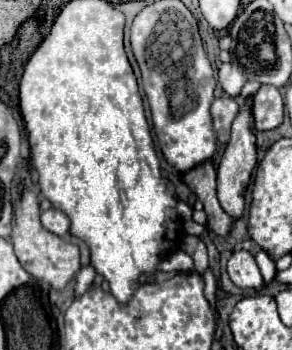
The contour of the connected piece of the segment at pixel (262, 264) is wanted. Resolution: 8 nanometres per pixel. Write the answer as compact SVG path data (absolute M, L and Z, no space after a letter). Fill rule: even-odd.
M260 250L260 252L256 254L256 262L258 262L258 268L260 268L260 272L262 272L264 282L266 282L266 284L270 284L270 282L274 280L274 276L276 276L274 260L270 260L270 256L268 256L264 250Z

